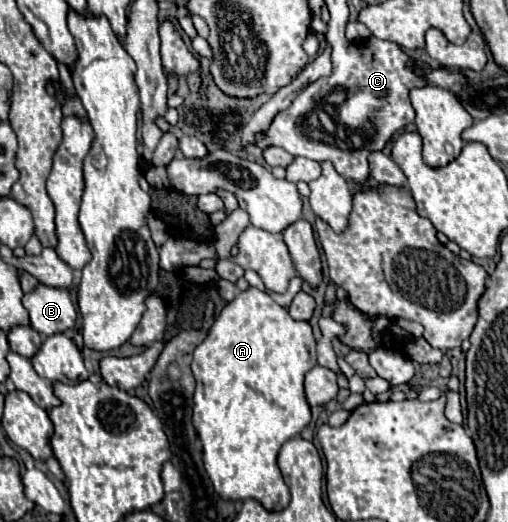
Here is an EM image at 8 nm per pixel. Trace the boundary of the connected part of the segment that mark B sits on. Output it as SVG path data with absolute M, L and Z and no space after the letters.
M36 284L36 288L22 298L22 304L30 314L32 328L44 336L66 332L76 322L76 308L68 290Z

